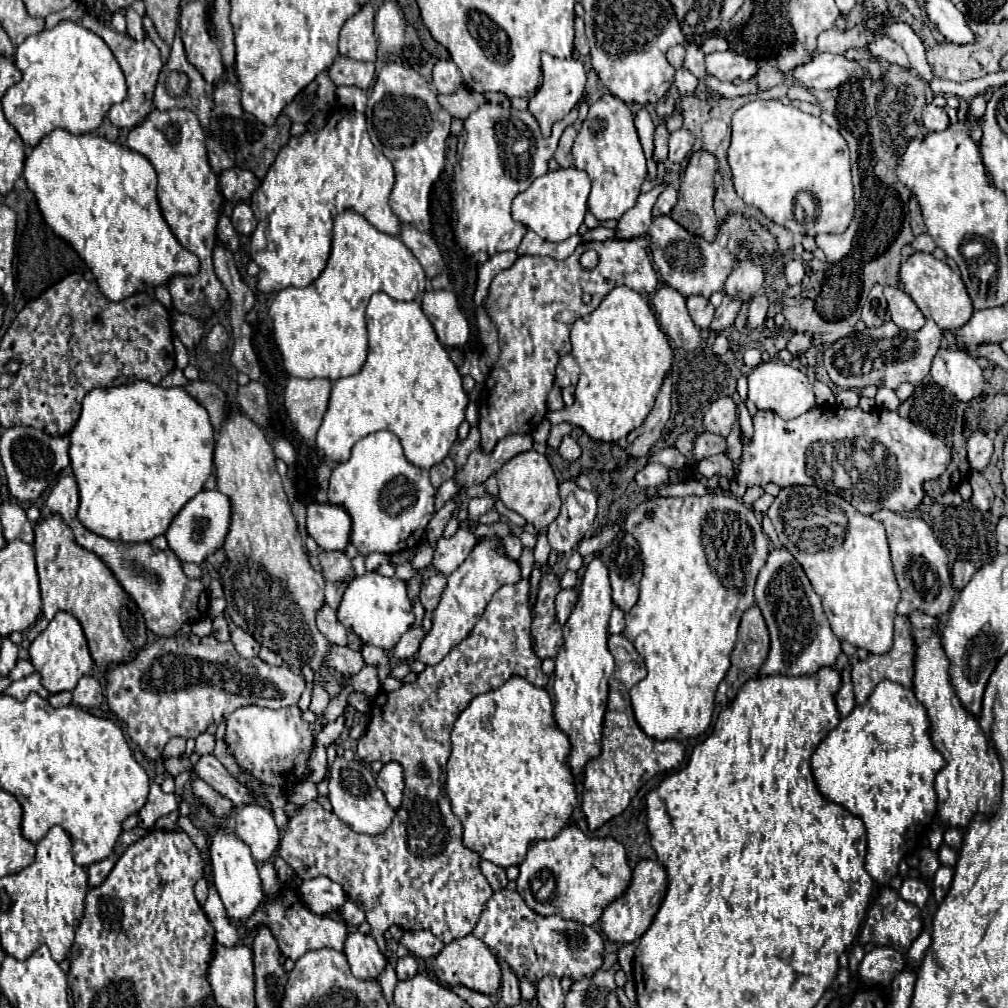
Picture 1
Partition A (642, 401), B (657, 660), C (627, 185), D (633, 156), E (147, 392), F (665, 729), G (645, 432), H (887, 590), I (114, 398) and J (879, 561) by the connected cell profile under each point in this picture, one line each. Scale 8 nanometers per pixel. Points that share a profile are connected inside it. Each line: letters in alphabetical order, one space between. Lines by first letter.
A
B F
C D
E I
G
H J

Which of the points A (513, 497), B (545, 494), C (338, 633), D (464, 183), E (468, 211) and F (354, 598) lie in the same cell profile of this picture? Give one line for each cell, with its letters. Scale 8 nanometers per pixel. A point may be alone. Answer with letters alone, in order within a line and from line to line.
A B
C
D E
F

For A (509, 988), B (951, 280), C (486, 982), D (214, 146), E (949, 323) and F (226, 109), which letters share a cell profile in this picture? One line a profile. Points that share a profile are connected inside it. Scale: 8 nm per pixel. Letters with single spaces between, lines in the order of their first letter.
A
B E
C
D F

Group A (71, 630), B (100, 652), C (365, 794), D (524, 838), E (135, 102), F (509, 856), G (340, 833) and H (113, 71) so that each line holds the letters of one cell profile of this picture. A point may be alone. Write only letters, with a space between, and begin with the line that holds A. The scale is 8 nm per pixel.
A
B
C
D F
E
G
H

